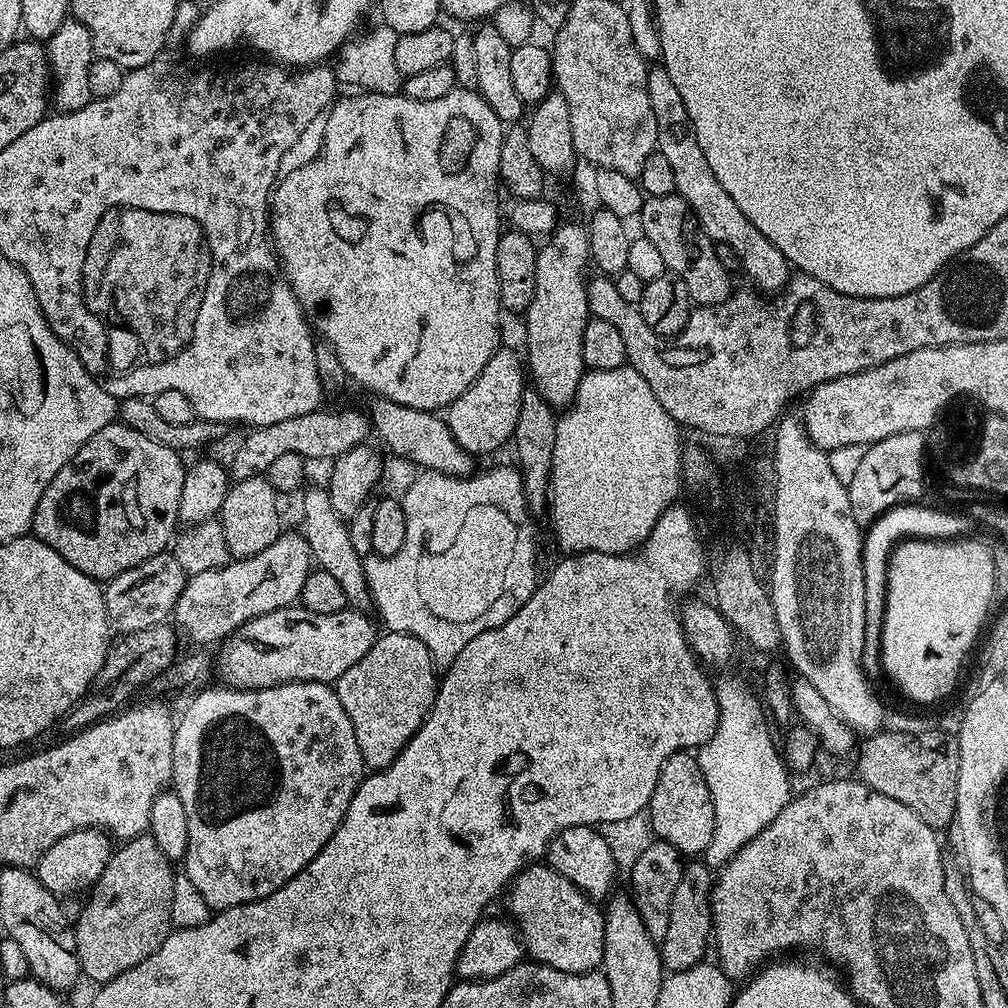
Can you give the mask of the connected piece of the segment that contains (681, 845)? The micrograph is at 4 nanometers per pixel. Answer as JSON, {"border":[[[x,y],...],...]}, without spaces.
{"border":[[[691,751],[676,752],[662,766],[658,774],[658,786],[646,809],[646,817],[652,823],[655,839],[665,840],[685,857],[703,854],[714,838],[714,802],[710,798],[710,786],[702,778],[695,755]]]}

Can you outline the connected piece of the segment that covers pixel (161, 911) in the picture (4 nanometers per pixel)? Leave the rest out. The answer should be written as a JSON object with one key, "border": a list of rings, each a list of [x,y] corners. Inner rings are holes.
{"border":[[[151,834],[135,836],[133,840],[121,843],[113,851],[110,862],[106,862],[106,870],[91,885],[87,893],[88,901],[80,912],[80,917],[74,920],[76,934],[76,956],[85,977],[93,980],[93,985],[99,986],[118,978],[126,970],[130,970],[150,954],[154,954],[166,942],[166,938],[174,931],[170,918],[170,898],[174,898],[174,882],[177,873],[172,872],[173,861],[162,854],[158,842],[154,842]]]}

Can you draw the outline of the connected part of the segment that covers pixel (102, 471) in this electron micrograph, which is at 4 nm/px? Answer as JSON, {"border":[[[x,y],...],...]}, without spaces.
{"border":[[[113,422],[102,426],[90,442],[86,442],[54,474],[50,486],[46,486],[46,494],[42,494],[42,502],[38,502],[38,510],[34,512],[31,535],[37,536],[46,546],[58,550],[74,570],[82,570],[92,580],[107,582],[118,574],[154,558],[165,551],[173,543],[177,535],[180,520],[180,499],[182,498],[182,482],[186,471],[185,461],[180,461],[181,453],[170,446],[162,446],[154,442],[154,438],[146,438],[123,422]]]}

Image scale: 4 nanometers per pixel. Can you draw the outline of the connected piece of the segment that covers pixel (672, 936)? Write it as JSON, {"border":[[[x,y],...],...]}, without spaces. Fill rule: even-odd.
{"border":[[[703,862],[689,863],[685,867],[682,878],[674,890],[674,898],[670,902],[670,922],[666,925],[666,938],[659,941],[660,961],[665,969],[672,972],[688,972],[704,956],[704,951],[709,951],[712,934],[712,886],[714,883],[713,869]]]}

